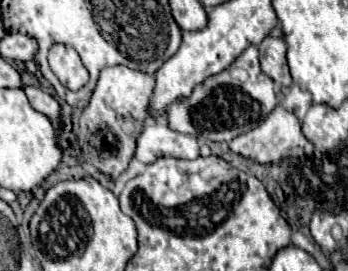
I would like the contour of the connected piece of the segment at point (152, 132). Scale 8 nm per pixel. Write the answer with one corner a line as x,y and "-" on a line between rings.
147,123
137,139
135,159
141,163
153,163
159,157
195,159
199,157
199,141
191,135
177,133
165,123

